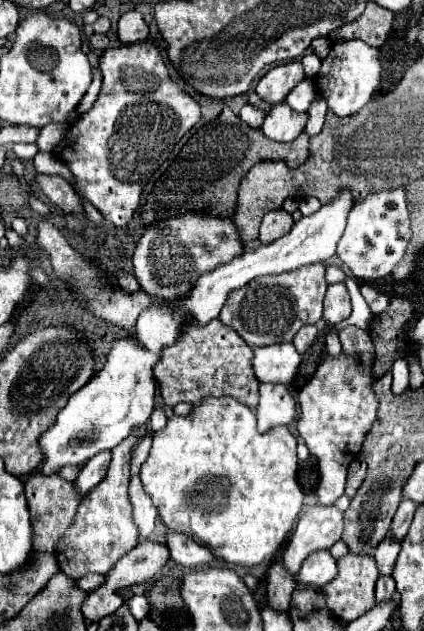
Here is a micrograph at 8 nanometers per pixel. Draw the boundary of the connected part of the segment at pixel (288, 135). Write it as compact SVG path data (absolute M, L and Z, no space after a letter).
M278 103L270 115L266 115L260 131L272 141L294 141L306 125L308 115L292 111L286 103Z

